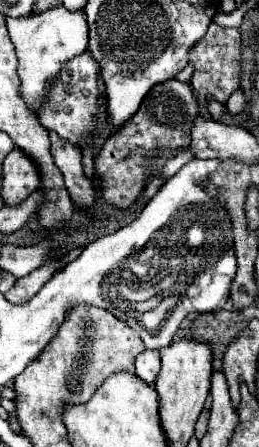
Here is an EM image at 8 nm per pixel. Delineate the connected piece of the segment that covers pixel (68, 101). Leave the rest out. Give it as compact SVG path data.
M86 51L80 57L74 57L72 61L68 61L60 73L60 77L54 81L54 87L50 91L48 103L44 105L44 109L38 113L40 123L50 129L56 131L60 137L70 139L74 145L80 145L80 139L84 135L94 135L94 115L98 113L98 65L94 61L94 57Z

